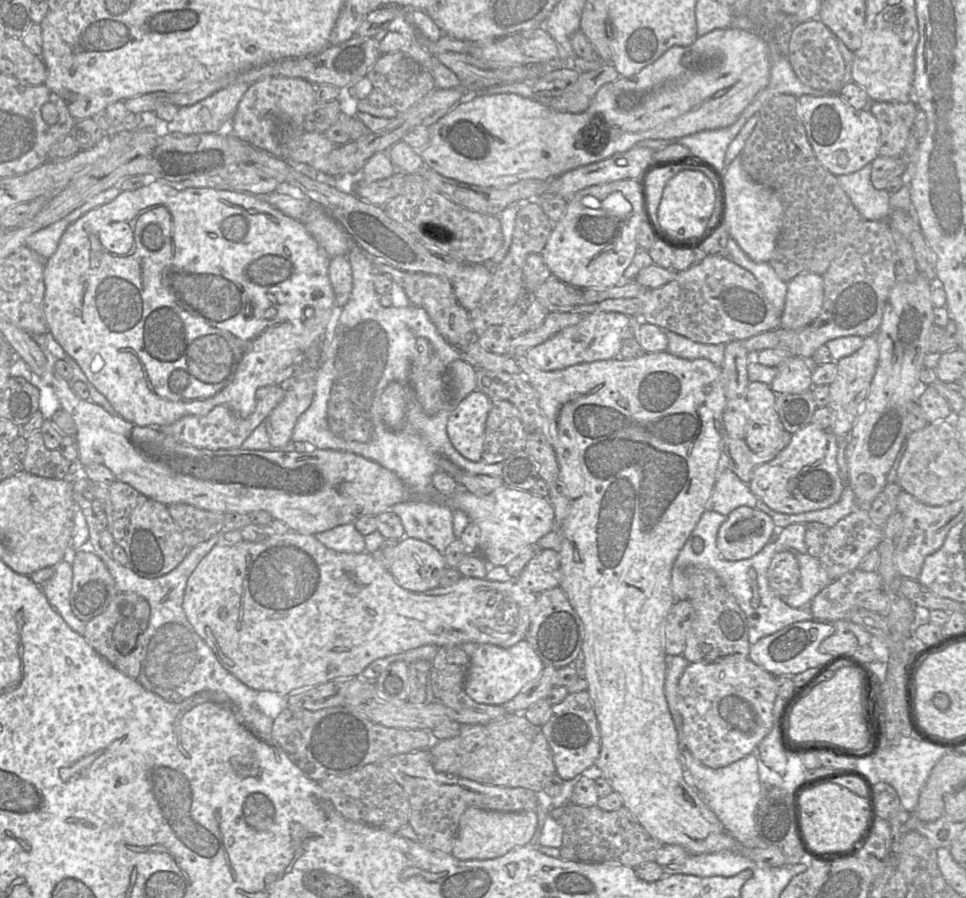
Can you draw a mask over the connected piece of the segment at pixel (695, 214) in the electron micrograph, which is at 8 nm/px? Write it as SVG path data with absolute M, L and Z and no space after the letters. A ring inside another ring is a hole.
M685 168L665 185L658 208L657 224L672 237L699 236L713 212L714 204L715 188L711 179L702 171Z

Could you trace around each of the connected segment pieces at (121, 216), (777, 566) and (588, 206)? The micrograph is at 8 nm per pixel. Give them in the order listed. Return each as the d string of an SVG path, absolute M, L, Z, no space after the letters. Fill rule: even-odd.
M156 180L148 185L143 185L136 190L121 191L121 193L110 203L98 208L91 209L75 222L68 226L63 233L55 253L44 264L45 296L43 300L43 311L47 321L47 330L63 348L68 356L73 358L87 377L88 381L105 396L118 416L138 426L165 427L178 419L188 416L207 415L215 406L225 405L242 418L248 417L255 409L255 394L260 387L278 383L283 375L286 375L298 362L304 352L314 343L321 341L326 326L331 318L336 305L334 292L328 277L328 266L331 257L307 231L304 224L291 218L281 211L250 193L234 190L219 190L213 188L187 188L177 190L165 184L168 180Z
M793 551L777 552L768 568L771 589L780 598L787 598L800 591L800 567Z
M624 179L593 185L578 191L568 201L565 214L554 224L552 232L541 251L552 276L577 288L607 289L623 281L623 274L637 251L636 235L643 221L641 194L636 179Z

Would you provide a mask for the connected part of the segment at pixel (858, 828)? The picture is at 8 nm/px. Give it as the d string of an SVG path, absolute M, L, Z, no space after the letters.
M823 783L802 793L800 800L801 824L805 839L816 852L837 852L849 848L863 830L868 806L863 797L844 786Z

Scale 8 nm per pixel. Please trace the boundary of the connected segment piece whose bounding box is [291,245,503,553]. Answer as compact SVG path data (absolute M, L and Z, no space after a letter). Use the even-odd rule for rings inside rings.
M355 245L346 257L352 268L351 294L347 303L341 308L331 343L321 352L312 403L297 419L291 440L309 442L318 449L351 452L394 472L414 495L412 500L398 503L390 509L400 517L405 536L425 541L443 553L456 538L461 536L471 520L465 512L452 509L446 501L433 499L437 494L433 490L432 476L439 470L439 459L447 458L468 474L491 477L502 476L503 463L487 464L482 460L472 462L454 448L447 434L450 409L442 409L432 416L425 414L415 391L409 384L411 363L418 356L416 340L420 337L426 338L446 366L460 359L460 354L442 337L423 308L413 305L382 307L379 304L380 295L374 288L374 276L377 271L370 257L358 245ZM391 382L405 386L406 415L402 427L398 430L389 429L382 420L381 395Z

